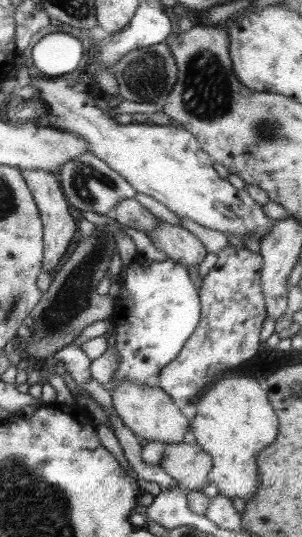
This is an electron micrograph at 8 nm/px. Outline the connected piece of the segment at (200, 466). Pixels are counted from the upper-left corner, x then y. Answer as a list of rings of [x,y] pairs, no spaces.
[[[196,442],[186,444],[166,444],[159,466],[175,478],[177,487],[185,491],[201,490],[210,482],[209,471],[212,468],[211,455],[206,454]]]

